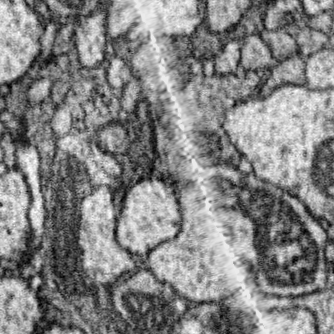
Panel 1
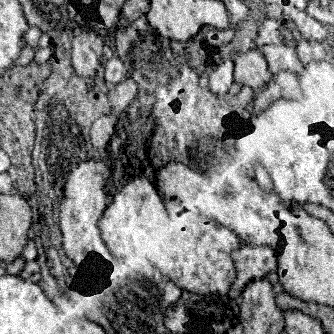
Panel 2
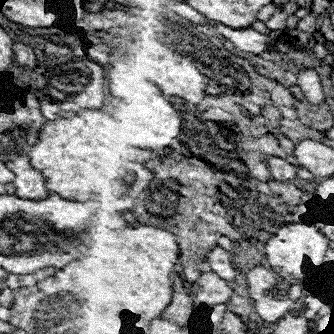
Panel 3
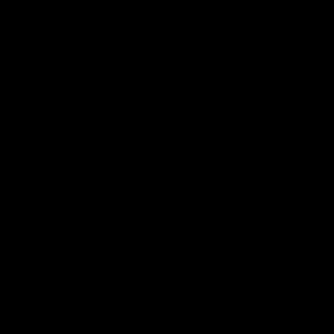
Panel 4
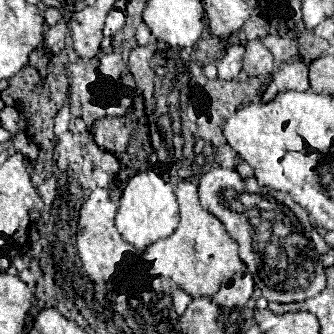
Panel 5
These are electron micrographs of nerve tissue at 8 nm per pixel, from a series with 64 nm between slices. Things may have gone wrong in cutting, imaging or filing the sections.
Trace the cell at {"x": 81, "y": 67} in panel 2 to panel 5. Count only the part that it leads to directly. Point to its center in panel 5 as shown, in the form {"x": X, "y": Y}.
{"x": 86, "y": 26}

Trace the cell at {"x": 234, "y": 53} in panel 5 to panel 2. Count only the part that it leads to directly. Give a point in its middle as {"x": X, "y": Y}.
{"x": 221, "y": 79}

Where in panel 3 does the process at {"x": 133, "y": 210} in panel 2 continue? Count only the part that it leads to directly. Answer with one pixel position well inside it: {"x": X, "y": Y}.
{"x": 141, "y": 118}

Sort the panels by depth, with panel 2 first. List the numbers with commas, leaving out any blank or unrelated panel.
2, 3, 1, 5

